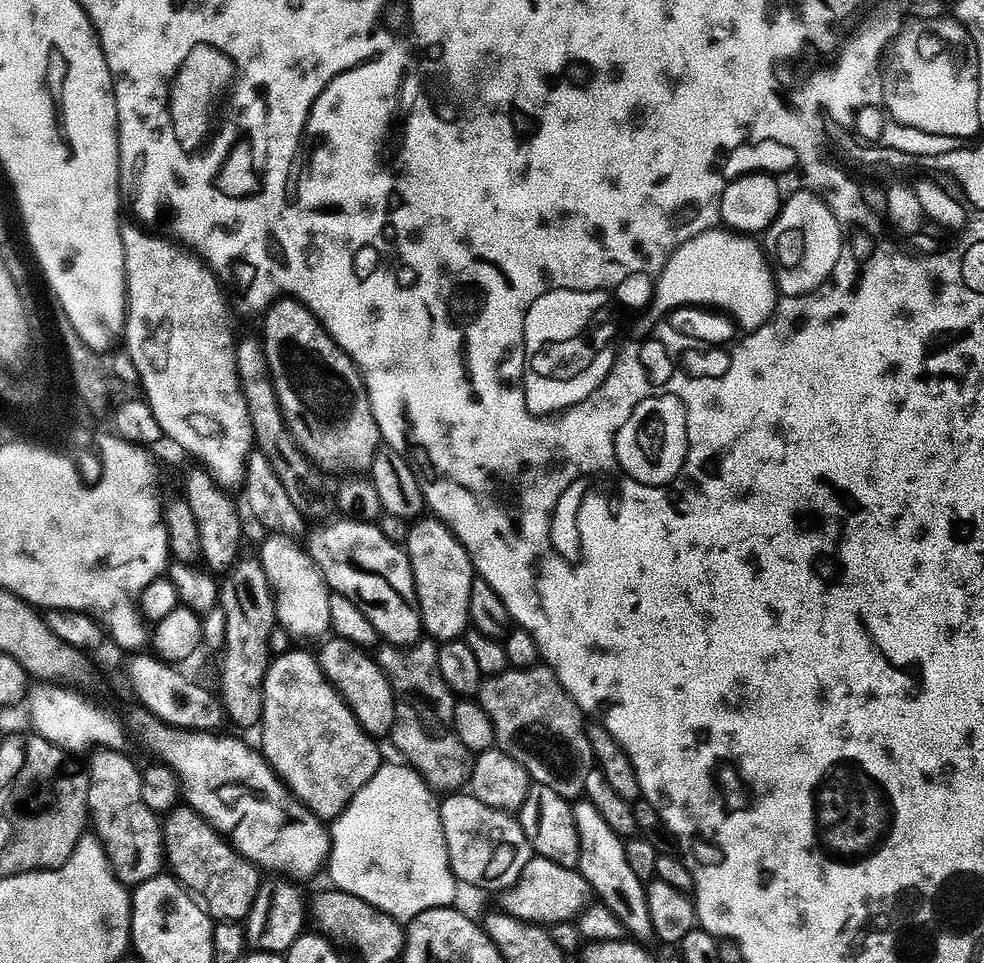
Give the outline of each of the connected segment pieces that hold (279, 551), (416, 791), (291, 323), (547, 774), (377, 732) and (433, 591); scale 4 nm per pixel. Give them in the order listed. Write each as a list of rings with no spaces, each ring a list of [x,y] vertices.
[[[265,535],[260,544],[258,559],[272,588],[272,601],[276,603],[276,623],[284,628],[289,636],[300,640],[312,640],[315,636],[323,637],[331,629],[330,591],[324,575],[312,561],[307,547],[300,548],[291,536]]]
[[[407,762],[381,763],[380,769],[354,794],[342,814],[330,824],[330,847],[326,873],[332,879],[333,889],[340,889],[368,902],[399,922],[414,919],[431,908],[446,908],[453,903],[458,889],[456,875],[448,861],[446,838],[442,834],[440,800],[437,793]]]
[[[291,298],[277,300],[268,307],[267,312],[263,313],[262,320],[264,320],[262,345],[269,373],[272,375],[284,421],[298,446],[307,454],[308,459],[325,473],[367,473],[377,452],[381,451],[382,434],[378,430],[378,422],[374,422],[368,391],[356,363],[337,346],[332,335],[321,326],[318,317],[299,300]]]
[[[509,667],[507,672],[487,677],[480,685],[478,703],[488,711],[500,751],[510,754],[510,758],[517,760],[535,783],[550,786],[554,794],[569,802],[575,802],[584,796],[586,774],[590,774],[594,766],[586,731],[586,716],[572,701],[568,691],[560,685],[551,668]]]
[[[333,635],[331,639],[325,639],[323,641],[325,644],[321,646],[320,652],[318,651],[320,668],[324,672],[324,677],[346,702],[346,706],[352,711],[366,735],[373,738],[387,737],[394,726],[396,699],[386,674],[377,666],[375,659],[354,642],[343,640],[337,635]]]
[[[420,518],[409,527],[406,551],[412,567],[412,577],[416,587],[416,605],[420,608],[420,617],[424,623],[424,632],[437,642],[459,640],[469,631],[470,586],[474,579],[472,559],[458,542],[458,538],[442,521],[435,518]]]

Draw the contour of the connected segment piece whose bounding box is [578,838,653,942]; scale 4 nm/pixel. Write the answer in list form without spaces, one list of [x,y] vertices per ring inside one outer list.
[[[584,838],[584,840],[586,842],[581,842],[580,848],[586,850],[580,850],[578,865],[579,872],[584,875],[584,881],[595,895],[596,892],[600,895],[597,897],[616,915],[618,922],[622,922],[624,931],[629,937],[640,942],[647,941],[647,936],[651,937],[653,931],[650,910],[646,906],[645,881],[640,880],[638,874],[634,874],[634,870],[630,870],[630,866],[626,863],[625,841],[621,839],[619,842],[610,842],[608,850],[608,846],[600,848],[600,842],[596,842],[596,838]]]

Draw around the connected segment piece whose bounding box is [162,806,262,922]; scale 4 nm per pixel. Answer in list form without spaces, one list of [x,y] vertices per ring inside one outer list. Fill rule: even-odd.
[[[177,806],[167,813],[162,820],[162,831],[164,859],[167,867],[172,867],[171,875],[198,897],[213,921],[243,921],[262,883],[256,865],[241,856],[221,833],[187,806]]]

